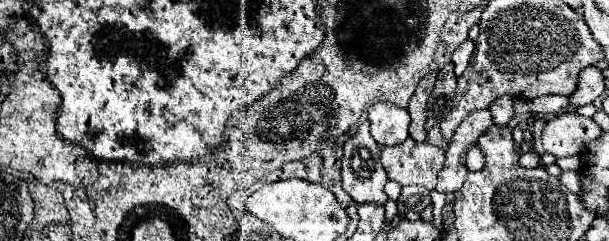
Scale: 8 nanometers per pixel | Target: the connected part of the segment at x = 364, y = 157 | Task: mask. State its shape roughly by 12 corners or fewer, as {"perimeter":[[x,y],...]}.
{"perimeter":[[370,122],[344,144],[342,188],[384,204],[388,176]]}

